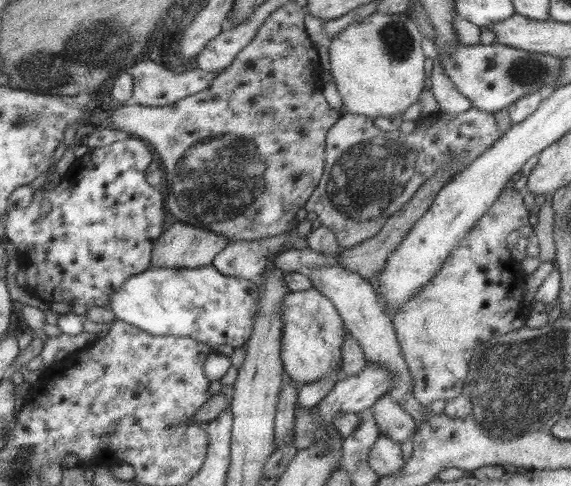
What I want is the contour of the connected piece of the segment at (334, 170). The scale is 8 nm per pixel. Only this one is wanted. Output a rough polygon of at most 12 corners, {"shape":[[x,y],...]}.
{"shape":[[345,112],[305,201],[343,248],[374,237],[443,167],[501,137],[494,114],[410,133]]}

